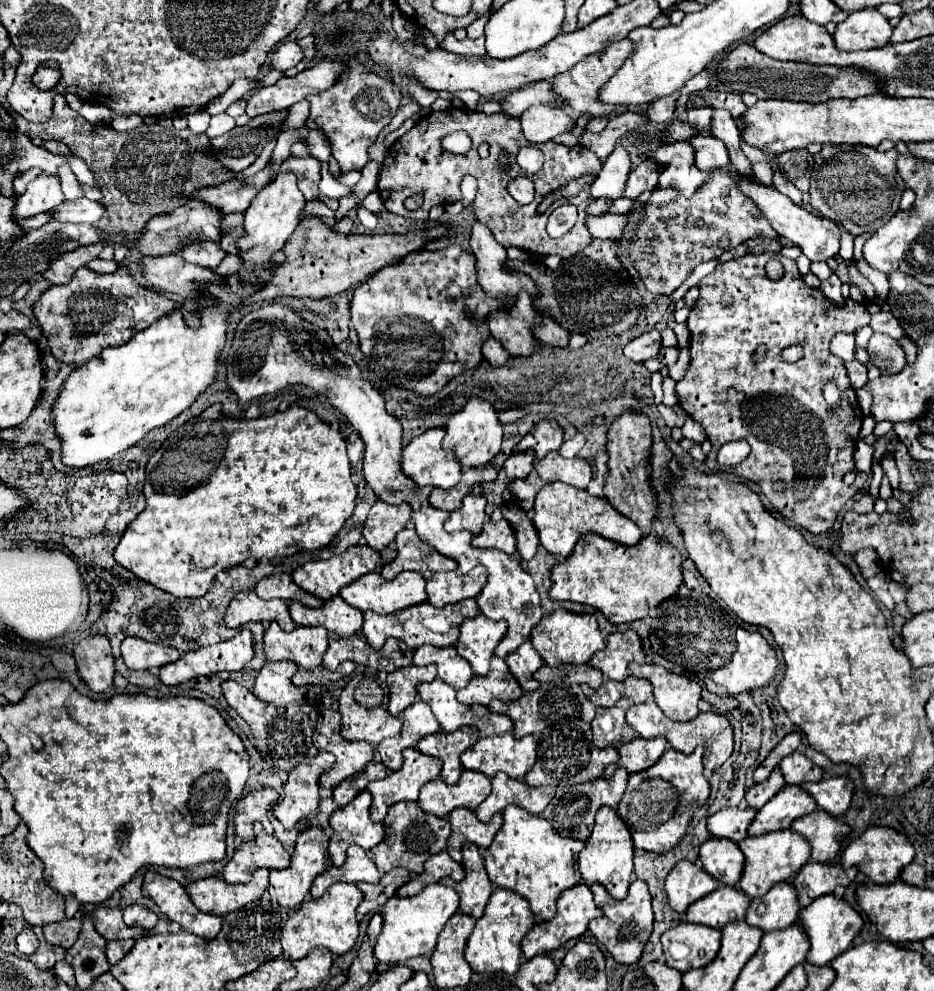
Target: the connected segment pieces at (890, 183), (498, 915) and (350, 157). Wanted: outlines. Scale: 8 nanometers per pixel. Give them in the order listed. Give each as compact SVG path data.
M825 144L823 150L813 156L815 168L809 188L809 204L821 216L835 220L853 236L875 232L899 210L899 200L905 190L905 182L895 168L897 156L897 150L879 152L877 148L861 144Z
M495 888L485 914L475 922L475 928L467 940L465 960L475 972L507 972L515 974L521 966L521 940L533 928L535 916L529 908L529 902L511 890Z
M359 60L345 62L345 72L337 84L327 92L319 92L307 98L311 104L311 116L307 128L321 130L331 142L331 154L339 162L341 172L361 170L369 162L367 148L377 140L383 126L391 122L401 106L401 88L389 78L377 76L367 70Z

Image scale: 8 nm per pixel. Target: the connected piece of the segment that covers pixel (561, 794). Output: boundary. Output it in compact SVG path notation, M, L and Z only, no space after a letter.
M617 768L617 772L613 774L613 778L605 780L605 778L597 778L585 784L573 784L573 786L557 786L555 796L551 798L549 806L543 810L543 818L551 822L551 826L567 838L577 838L577 840L587 840L591 836L593 824L595 824L595 814L601 806L611 806L617 808L621 796L627 790L627 778L629 774L625 772L625 768Z

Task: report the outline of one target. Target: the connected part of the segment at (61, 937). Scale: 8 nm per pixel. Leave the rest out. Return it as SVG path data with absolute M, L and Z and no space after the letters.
M71 918L71 920L63 920L57 924L43 926L45 940L49 944L57 944L63 948L71 948L75 944L79 932L81 932L81 920L79 918Z

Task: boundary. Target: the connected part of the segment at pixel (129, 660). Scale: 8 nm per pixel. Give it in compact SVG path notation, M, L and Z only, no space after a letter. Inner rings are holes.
M125 638L121 642L121 656L131 670L161 668L169 662L179 660L177 648L163 646L163 644L153 644L153 642L141 640L141 638Z

